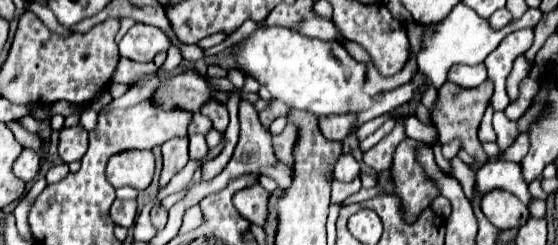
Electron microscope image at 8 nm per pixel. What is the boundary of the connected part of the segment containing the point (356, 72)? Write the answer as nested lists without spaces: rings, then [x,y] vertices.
[[[283,26],[257,28],[251,36],[241,40],[233,56],[237,68],[245,76],[253,76],[271,92],[273,98],[283,100],[289,108],[305,110],[315,116],[361,112],[381,98],[381,94],[369,98],[363,92],[365,66],[355,62],[341,44],[337,44],[335,56],[331,42],[307,38]]]

